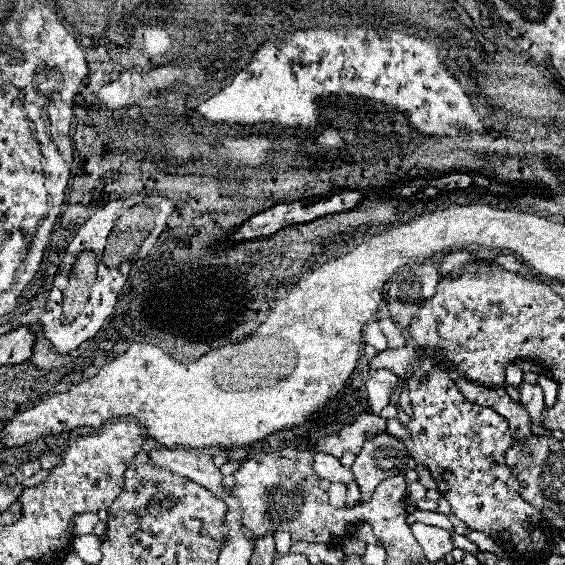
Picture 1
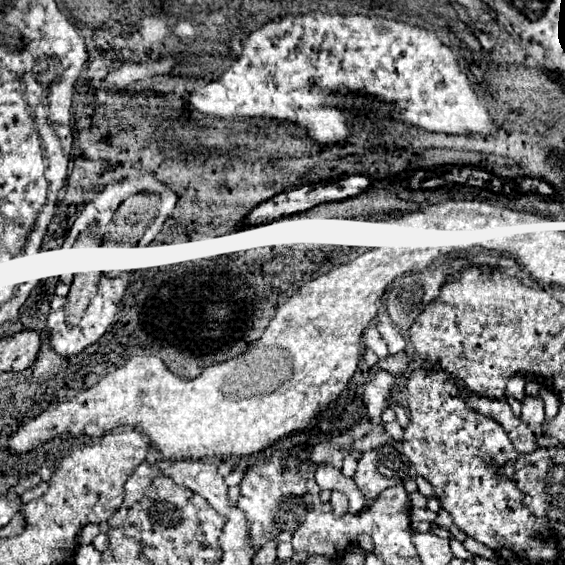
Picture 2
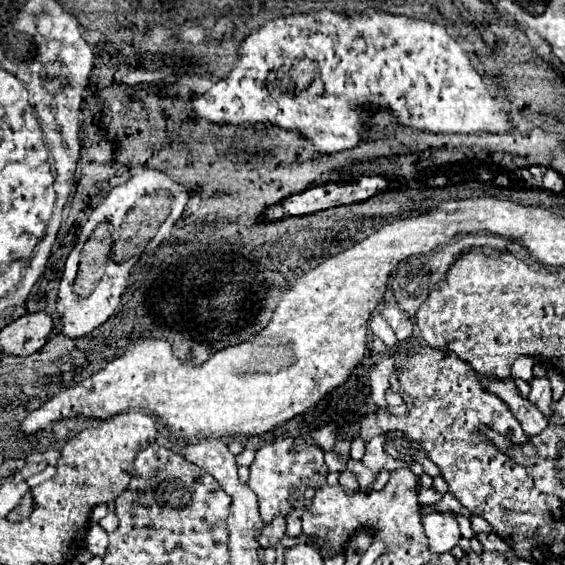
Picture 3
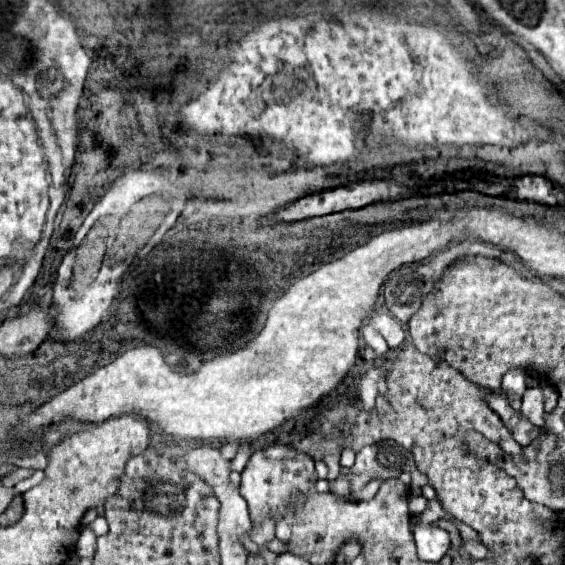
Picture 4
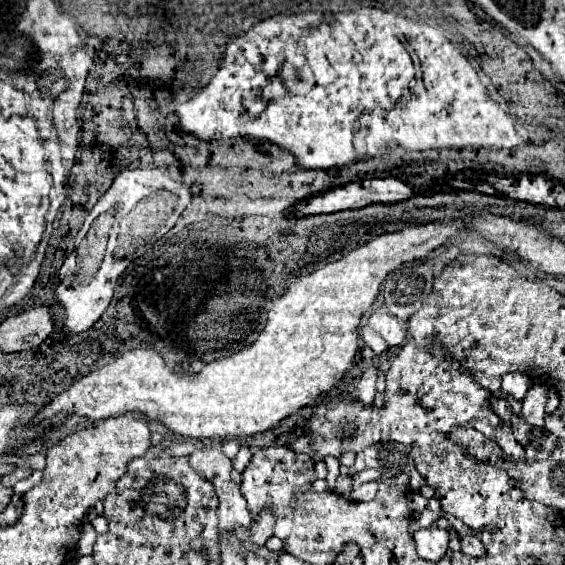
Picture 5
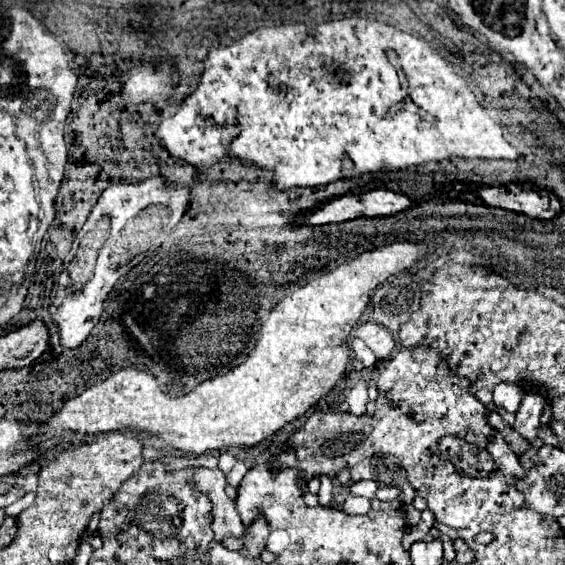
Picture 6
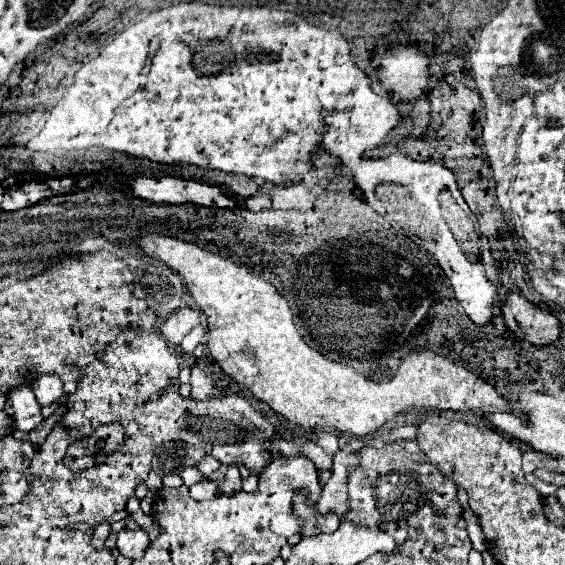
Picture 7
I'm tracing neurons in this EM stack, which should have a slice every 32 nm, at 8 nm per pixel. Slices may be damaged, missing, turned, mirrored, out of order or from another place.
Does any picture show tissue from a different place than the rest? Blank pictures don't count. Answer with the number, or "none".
none

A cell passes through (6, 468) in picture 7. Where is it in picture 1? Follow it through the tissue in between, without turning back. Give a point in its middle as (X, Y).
(555, 475)

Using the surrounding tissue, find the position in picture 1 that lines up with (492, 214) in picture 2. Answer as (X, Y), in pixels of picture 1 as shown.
(492, 218)

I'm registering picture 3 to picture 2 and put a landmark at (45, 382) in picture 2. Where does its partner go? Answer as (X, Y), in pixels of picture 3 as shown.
(52, 368)

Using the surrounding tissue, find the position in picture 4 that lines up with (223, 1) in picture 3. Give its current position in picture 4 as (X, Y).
(219, 8)

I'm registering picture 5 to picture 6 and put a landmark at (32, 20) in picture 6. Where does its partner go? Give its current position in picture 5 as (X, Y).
(49, 0)

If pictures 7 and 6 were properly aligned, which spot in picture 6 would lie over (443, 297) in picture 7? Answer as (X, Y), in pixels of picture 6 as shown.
(111, 316)

